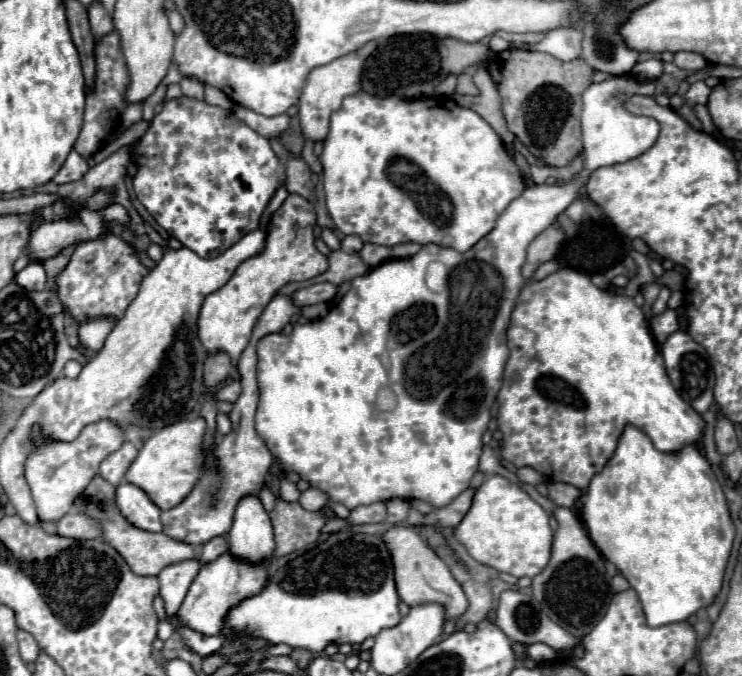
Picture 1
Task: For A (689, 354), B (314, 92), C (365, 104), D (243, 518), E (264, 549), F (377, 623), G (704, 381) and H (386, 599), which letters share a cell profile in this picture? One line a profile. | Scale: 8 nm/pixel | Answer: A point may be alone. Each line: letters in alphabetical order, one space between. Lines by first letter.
A G
B
C
D E
F H

